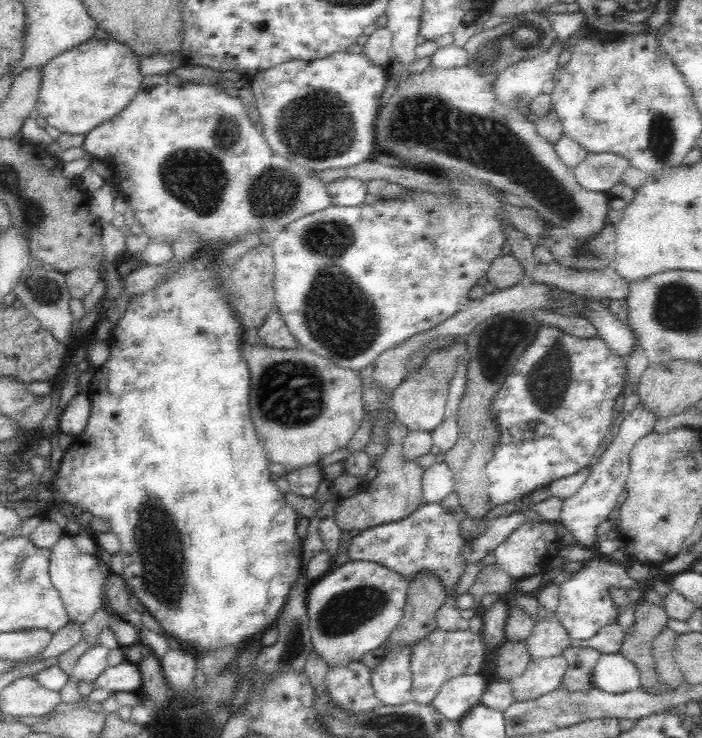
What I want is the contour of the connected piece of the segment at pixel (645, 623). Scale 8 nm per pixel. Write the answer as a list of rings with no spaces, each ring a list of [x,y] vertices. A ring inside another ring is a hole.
[[[644,599],[636,603],[634,609],[635,625],[630,631],[624,632],[620,652],[636,665],[639,672],[639,689],[654,695],[675,692],[676,689],[661,683],[651,651],[652,641],[667,627],[669,616],[665,609],[660,609]]]

